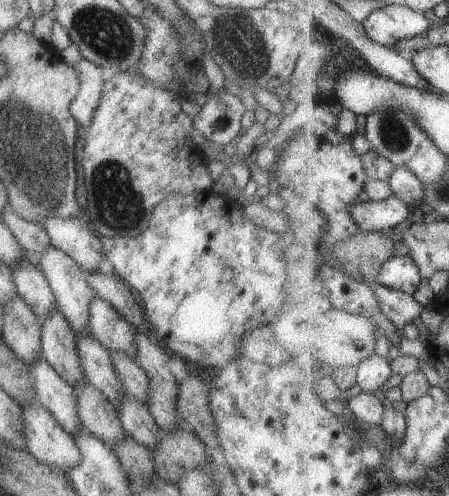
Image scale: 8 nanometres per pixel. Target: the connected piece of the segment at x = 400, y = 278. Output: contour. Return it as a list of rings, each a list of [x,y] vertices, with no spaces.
[[[395,256],[389,260],[378,277],[378,282],[411,295],[419,291],[423,281],[422,269],[413,256]]]

